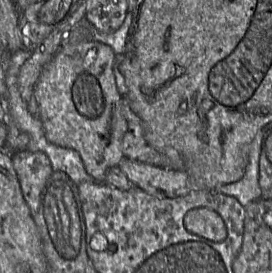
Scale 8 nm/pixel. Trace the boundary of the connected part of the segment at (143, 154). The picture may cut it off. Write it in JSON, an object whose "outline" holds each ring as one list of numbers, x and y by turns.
{"outline":[[125,99,122,100,122,112,127,122,127,131,122,139,124,158,167,168,167,158,146,142,141,121]]}

